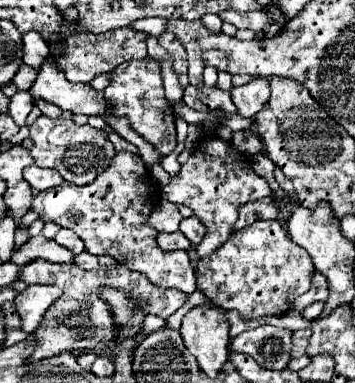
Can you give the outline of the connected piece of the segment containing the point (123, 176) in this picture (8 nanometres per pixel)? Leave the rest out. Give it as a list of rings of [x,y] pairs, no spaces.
[[[116,153],[110,167],[104,173],[100,173],[92,183],[78,187],[78,185],[72,185],[72,183],[64,181],[58,187],[52,187],[48,191],[38,193],[32,201],[32,209],[40,215],[42,221],[52,221],[52,223],[58,223],[60,227],[74,229],[76,235],[86,243],[88,253],[110,255],[120,265],[126,265],[132,271],[138,271],[138,273],[146,275],[148,281],[154,283],[156,287],[164,287],[164,289],[172,287],[172,289],[178,289],[178,291],[184,291],[184,293],[190,295],[196,289],[196,275],[194,275],[194,269],[190,267],[188,253],[184,253],[184,251],[162,251],[156,242],[159,232],[146,225],[146,219],[148,219],[148,215],[154,207],[154,185],[152,183],[154,181],[152,181],[146,165],[142,163],[140,155]]]

